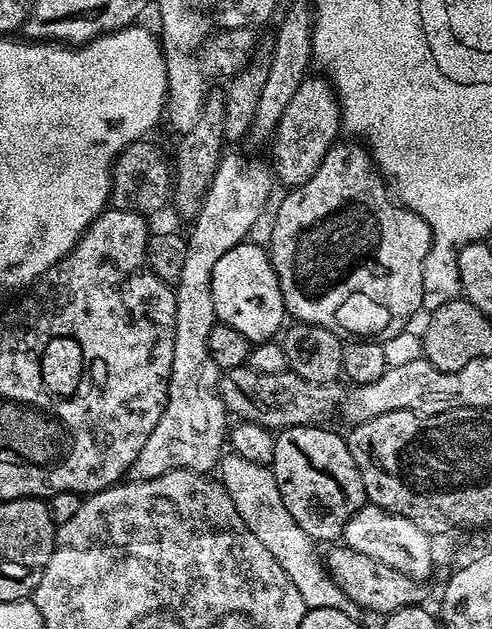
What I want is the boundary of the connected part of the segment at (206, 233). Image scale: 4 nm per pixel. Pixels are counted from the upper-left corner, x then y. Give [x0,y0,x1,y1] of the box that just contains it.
[129,154,273,480]

